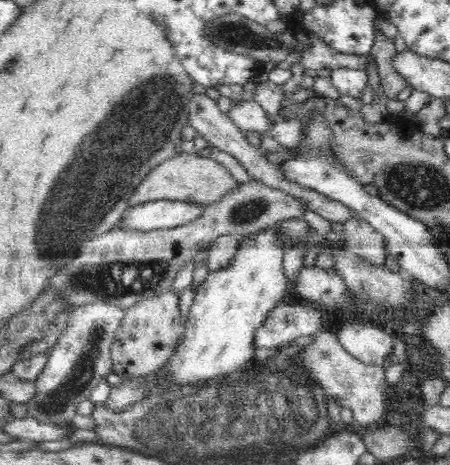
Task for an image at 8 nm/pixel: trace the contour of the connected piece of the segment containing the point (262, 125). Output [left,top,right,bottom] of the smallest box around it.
[227,97,273,134]

